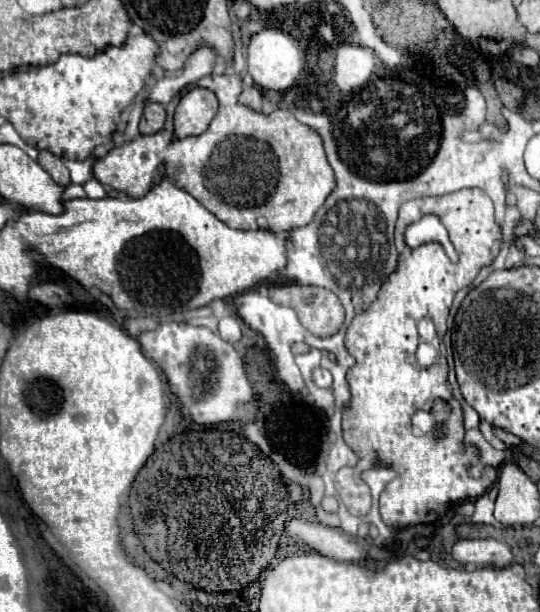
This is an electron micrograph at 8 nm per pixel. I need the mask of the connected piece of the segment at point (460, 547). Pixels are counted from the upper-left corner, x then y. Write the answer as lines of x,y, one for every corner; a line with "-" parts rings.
487,538
487,540
457,540
451,554
463,566
475,564
475,566
505,568
513,560
509,546
499,542
499,540
493,540
493,538

